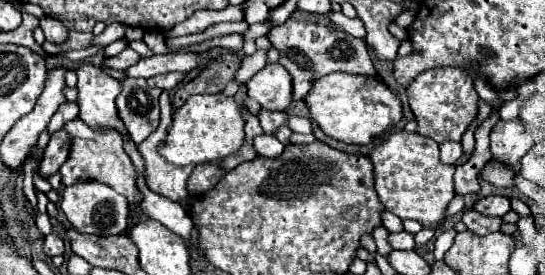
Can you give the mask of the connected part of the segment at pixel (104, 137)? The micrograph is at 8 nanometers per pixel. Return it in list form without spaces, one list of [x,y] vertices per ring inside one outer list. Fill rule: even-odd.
[[[79,117],[65,123],[63,129],[69,133],[69,157],[59,169],[65,185],[71,185],[81,177],[93,177],[97,181],[111,185],[117,193],[125,195],[129,201],[129,207],[133,207],[141,201],[141,195],[139,195],[139,189],[135,183],[135,179],[137,179],[135,167],[133,167],[131,159],[127,157],[127,153],[123,151],[121,135],[115,129],[105,129],[105,127],[93,129],[93,127],[85,125],[85,121]]]

